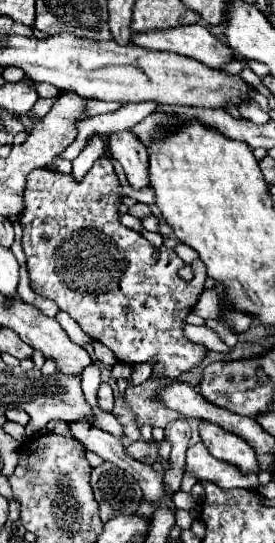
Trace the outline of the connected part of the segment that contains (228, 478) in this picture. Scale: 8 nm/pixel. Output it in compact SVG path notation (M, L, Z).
M195 443L187 449L185 473L193 475L199 481L211 481L221 489L259 489L257 477L239 477L237 469L231 469L231 465L223 465L223 461L215 461L211 453L207 453L207 447L203 443Z

